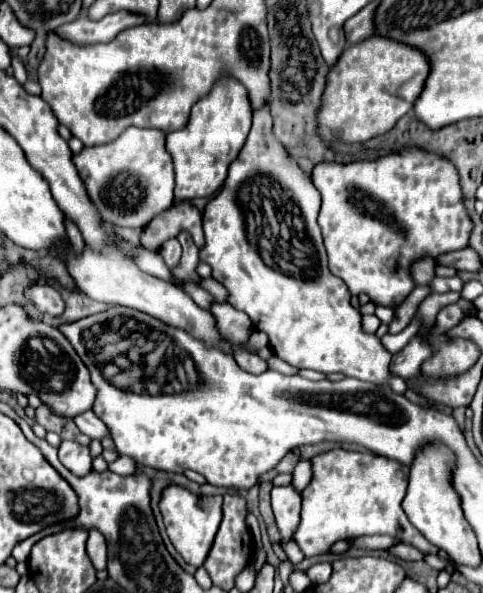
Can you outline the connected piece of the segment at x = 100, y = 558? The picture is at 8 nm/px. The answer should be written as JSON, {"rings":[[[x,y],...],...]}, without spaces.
{"rings":[[[90,529],[90,537],[88,537],[88,555],[94,563],[94,567],[106,569],[106,539],[98,529]]]}

